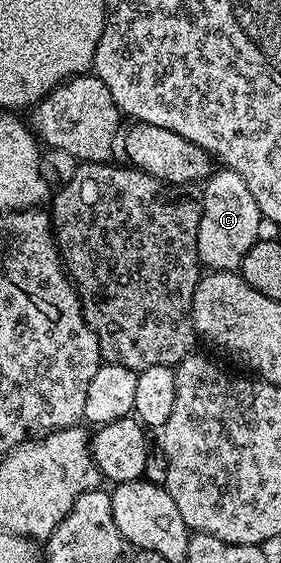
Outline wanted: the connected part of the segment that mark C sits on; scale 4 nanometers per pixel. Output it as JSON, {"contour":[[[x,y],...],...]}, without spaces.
{"contour":[[[220,169],[203,184],[200,224],[198,225],[198,257],[209,272],[236,271],[242,257],[261,238],[260,211],[262,205],[254,201],[254,193],[246,189],[246,181],[237,171]]]}

